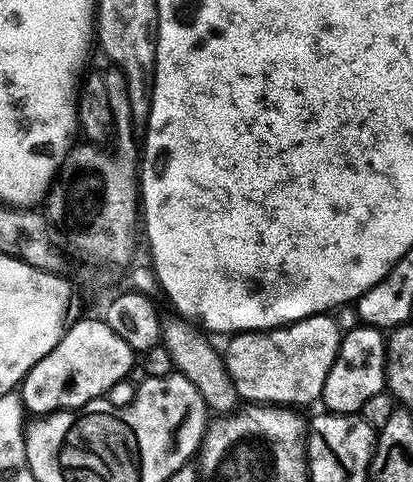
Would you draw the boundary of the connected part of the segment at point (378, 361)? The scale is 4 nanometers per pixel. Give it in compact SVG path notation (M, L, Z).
M356 326L344 333L341 337L341 345L337 351L335 362L327 374L327 382L323 382L320 403L331 412L347 412L350 414L360 413L363 402L367 398L375 398L375 394L386 391L387 381L385 378L385 363L387 361L387 336L380 328L368 326Z

